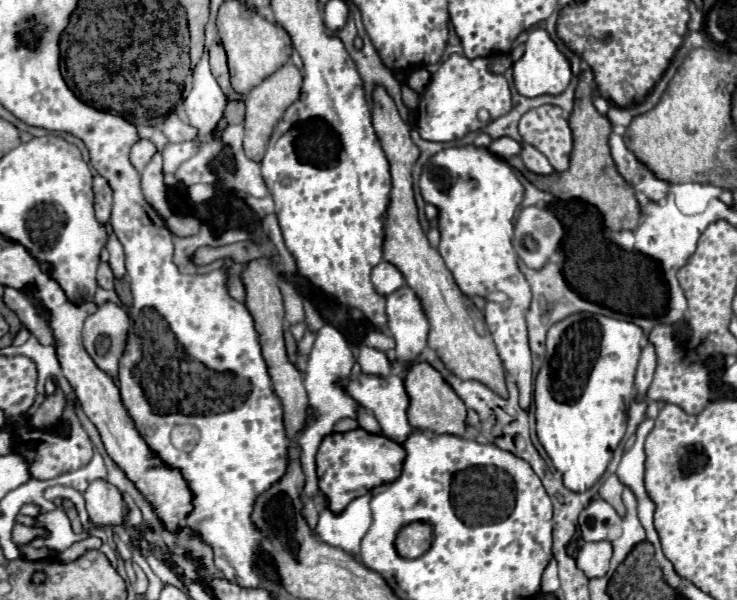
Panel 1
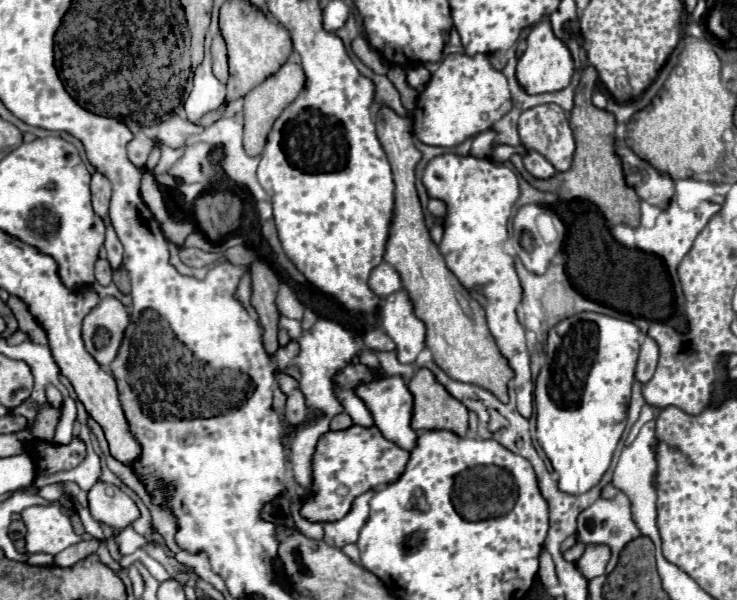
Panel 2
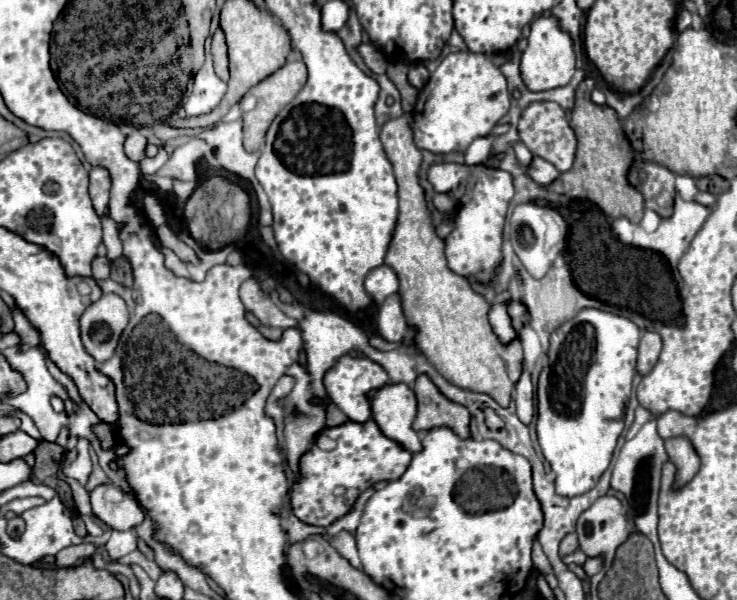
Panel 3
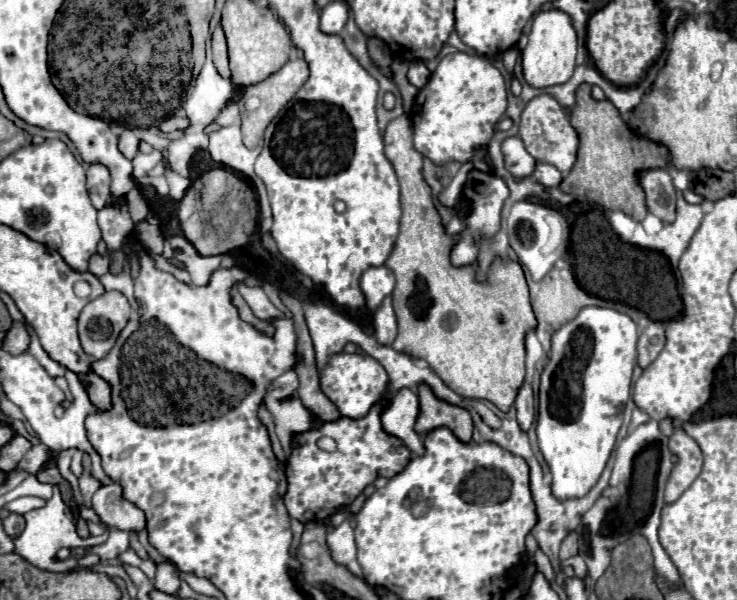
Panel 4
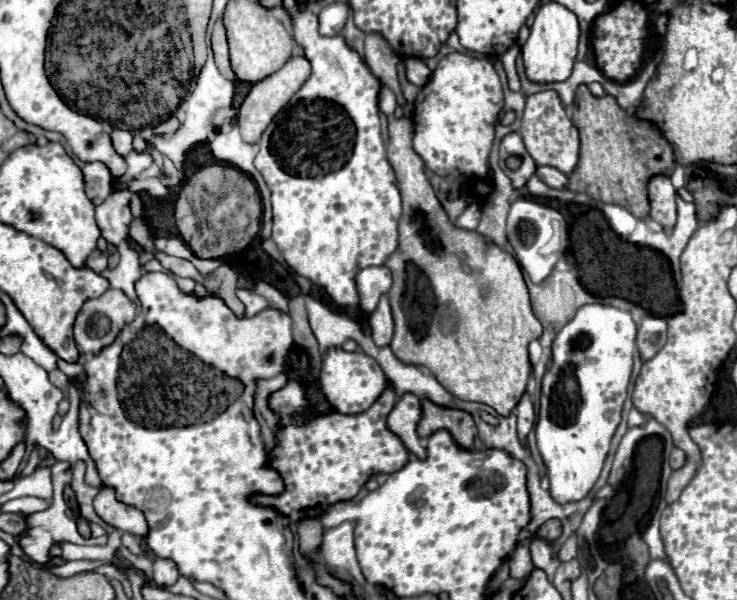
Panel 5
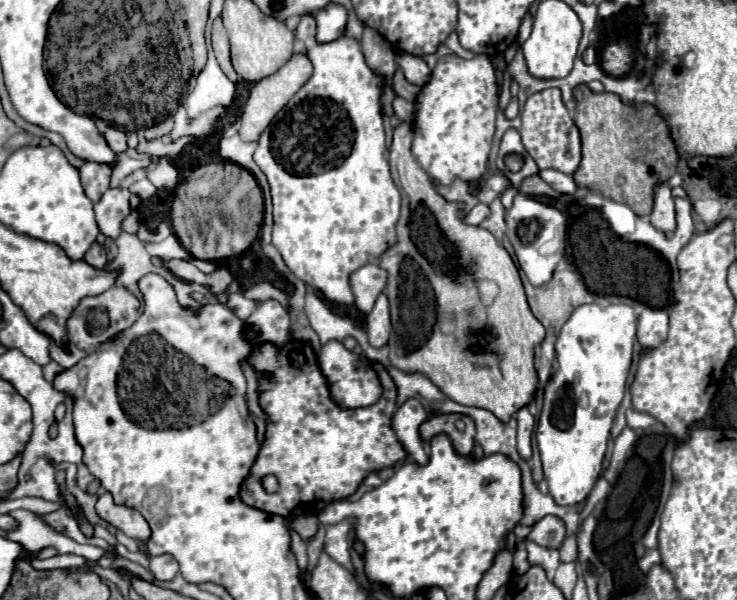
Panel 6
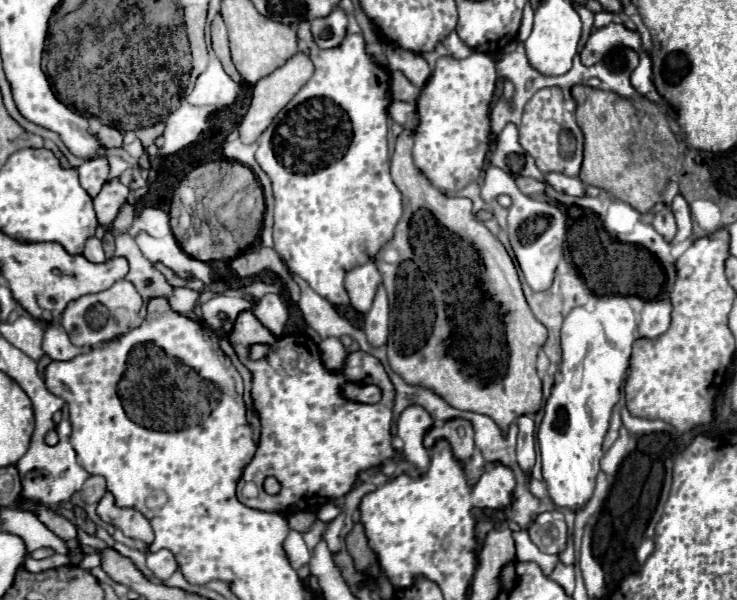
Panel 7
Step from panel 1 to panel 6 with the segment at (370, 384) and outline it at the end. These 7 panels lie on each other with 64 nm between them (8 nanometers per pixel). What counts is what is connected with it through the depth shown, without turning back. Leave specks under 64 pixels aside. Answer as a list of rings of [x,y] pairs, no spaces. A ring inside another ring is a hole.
[[[418,400],[404,402],[392,418],[392,428],[394,428],[400,444],[404,446],[408,456],[420,466],[424,466],[428,462],[428,454],[426,454],[426,450],[422,446],[422,438],[420,438],[420,426],[426,420],[428,420],[428,412],[424,410],[424,406]]]

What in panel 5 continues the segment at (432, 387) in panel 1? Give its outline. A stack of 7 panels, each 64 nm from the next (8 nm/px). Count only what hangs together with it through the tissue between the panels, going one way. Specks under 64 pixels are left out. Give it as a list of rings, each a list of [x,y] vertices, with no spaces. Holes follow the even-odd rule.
[[[430,400],[422,402],[422,410],[424,410],[424,416],[418,424],[420,438],[428,438],[436,430],[448,430],[460,448],[464,448],[464,450],[472,448],[472,442],[476,436],[476,426],[468,412],[440,408],[440,406],[432,404]]]

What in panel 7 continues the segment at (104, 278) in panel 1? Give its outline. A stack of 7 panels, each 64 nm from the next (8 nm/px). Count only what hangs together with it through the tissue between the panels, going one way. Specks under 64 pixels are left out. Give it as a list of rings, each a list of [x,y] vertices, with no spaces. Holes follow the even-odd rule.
[[[90,236],[84,244],[84,252],[82,252],[84,258],[88,258],[90,262],[104,262],[106,256],[104,256],[104,250],[102,250],[102,242],[96,238],[96,236]]]

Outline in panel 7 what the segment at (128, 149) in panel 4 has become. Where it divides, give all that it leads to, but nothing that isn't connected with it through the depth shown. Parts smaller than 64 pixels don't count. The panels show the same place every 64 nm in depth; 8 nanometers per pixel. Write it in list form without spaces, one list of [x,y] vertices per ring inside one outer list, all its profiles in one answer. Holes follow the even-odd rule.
[[[100,126],[100,130],[96,132],[96,138],[106,148],[120,148],[122,146],[122,134],[110,126]]]

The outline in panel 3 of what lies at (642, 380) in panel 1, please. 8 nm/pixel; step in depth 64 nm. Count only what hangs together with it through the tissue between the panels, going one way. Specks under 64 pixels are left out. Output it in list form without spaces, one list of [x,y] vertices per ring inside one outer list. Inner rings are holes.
[[[644,330],[640,338],[640,346],[638,346],[638,372],[642,376],[646,376],[652,370],[652,366],[656,364],[660,356],[660,350],[662,350],[660,334],[652,330]]]

